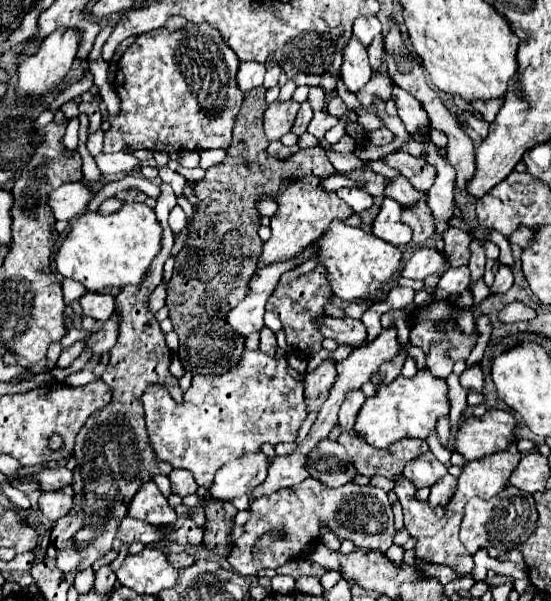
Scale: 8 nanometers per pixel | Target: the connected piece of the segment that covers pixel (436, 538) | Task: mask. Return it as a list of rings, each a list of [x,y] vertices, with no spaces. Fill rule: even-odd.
[[[401,479],[395,481],[395,493],[403,505],[403,515],[405,515],[405,527],[409,531],[409,535],[417,541],[415,543],[415,563],[430,564],[439,563],[439,565],[447,565],[451,567],[459,577],[467,575],[473,571],[473,557],[465,551],[463,543],[459,541],[459,525],[461,525],[461,515],[453,513],[453,511],[445,511],[441,507],[441,511],[429,507],[427,501],[419,501],[415,497],[417,487],[413,485],[413,481],[409,479]]]

